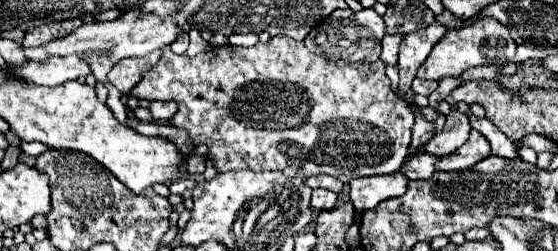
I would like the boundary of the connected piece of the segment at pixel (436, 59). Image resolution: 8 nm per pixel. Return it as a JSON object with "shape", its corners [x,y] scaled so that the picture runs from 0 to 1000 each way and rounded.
{"shape":[[[864,68],[839,108],[803,116],[803,131],[781,171],[781,195],[774,195],[774,211],[767,219],[767,243],[753,259],[749,307],[778,315],[778,323],[789,323],[796,307],[824,307],[842,267],[903,251],[907,235],[918,235],[921,219],[925,219],[925,171],[918,163],[910,116],[903,116],[903,100],[896,100],[896,84],[882,68]]]}

